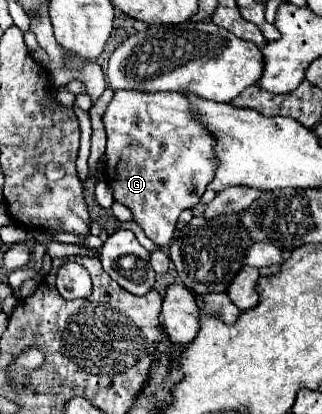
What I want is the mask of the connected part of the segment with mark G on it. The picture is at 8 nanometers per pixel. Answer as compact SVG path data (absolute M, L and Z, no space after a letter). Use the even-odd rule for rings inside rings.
M117 90L115 96L113 96L113 100L111 100L111 104L109 104L109 108L107 108L105 114L103 114L103 126L105 126L105 134L107 134L107 150L105 150L105 168L103 168L103 170L105 170L105 182L109 184L109 188L111 188L111 192L113 192L113 198L115 198L117 202L125 204L125 206L131 210L133 220L143 228L143 232L145 232L161 250L167 250L169 244L171 244L171 238L173 238L173 232L175 232L175 224L177 224L179 214L181 214L185 208L193 208L193 206L201 200L201 196L203 196L207 184L209 184L209 182L213 180L213 176L215 176L215 170L217 170L217 158L215 158L215 154L213 154L215 144L217 144L215 136L207 130L205 124L201 124L199 120L195 120L195 112L191 110L187 96L183 96L181 92L141 94L141 92L133 92L133 90Z

